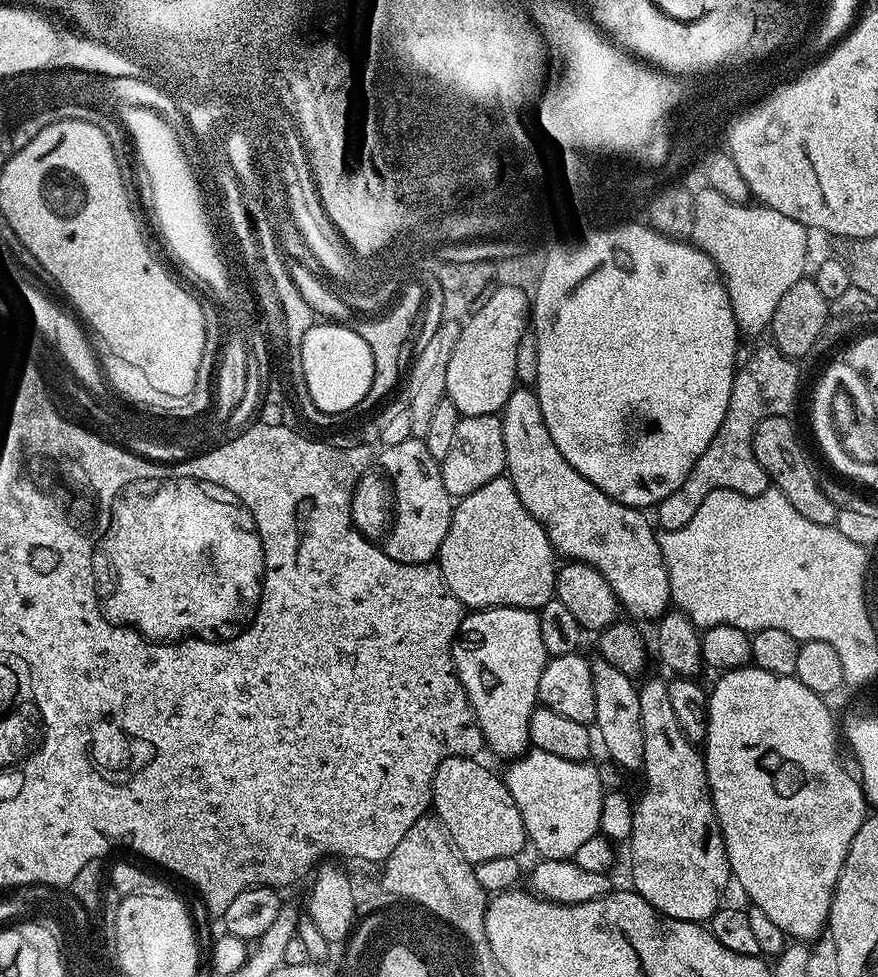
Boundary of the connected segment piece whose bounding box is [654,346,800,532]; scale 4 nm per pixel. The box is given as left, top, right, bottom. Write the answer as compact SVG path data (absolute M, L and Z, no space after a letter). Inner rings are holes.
M774 346L767 347L758 349L745 364L743 361L737 367L734 386L730 390L730 406L726 410L726 418L722 418L722 426L718 426L718 434L714 434L714 442L710 442L710 446L706 446L706 454L694 462L694 470L690 470L686 482L682 482L682 486L661 504L655 505L654 520L663 531L686 526L694 510L702 506L702 498L706 498L706 494L715 488L757 496L770 487L766 470L762 470L762 466L758 466L758 458L754 458L754 430L758 422L766 418L791 413L791 408L796 404L796 395L800 392L800 368L793 357L784 356Z

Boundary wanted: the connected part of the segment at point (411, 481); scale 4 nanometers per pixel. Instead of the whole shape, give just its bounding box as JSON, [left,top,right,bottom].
[378,438,454,564]

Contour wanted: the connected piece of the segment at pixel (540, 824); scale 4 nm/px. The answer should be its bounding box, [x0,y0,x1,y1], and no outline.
[502,748,606,860]

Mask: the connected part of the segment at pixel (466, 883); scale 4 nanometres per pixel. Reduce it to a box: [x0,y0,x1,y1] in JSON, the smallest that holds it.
[380,814,489,953]

